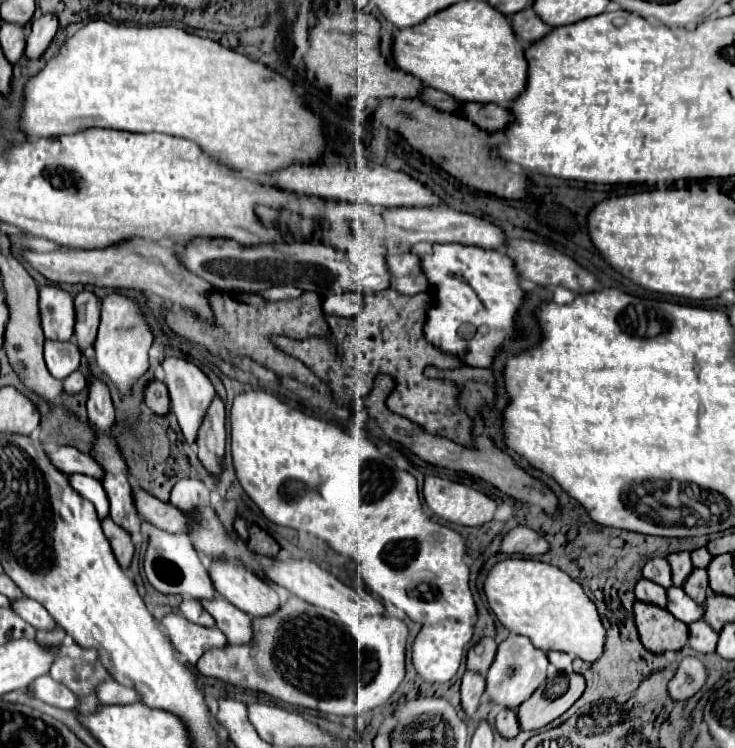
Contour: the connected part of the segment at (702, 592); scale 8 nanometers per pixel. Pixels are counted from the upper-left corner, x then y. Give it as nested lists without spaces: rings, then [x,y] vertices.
[[[694,569],[692,577],[688,577],[688,581],[684,583],[684,591],[702,605],[708,597],[708,573],[706,573],[706,569]]]

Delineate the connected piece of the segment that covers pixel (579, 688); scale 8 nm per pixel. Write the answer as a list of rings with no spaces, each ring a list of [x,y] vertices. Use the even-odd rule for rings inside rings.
[[[572,673],[568,677],[568,691],[558,697],[558,699],[546,699],[544,689],[536,689],[536,693],[524,701],[524,705],[520,705],[518,709],[518,723],[524,731],[534,731],[534,729],[542,729],[548,723],[552,723],[554,719],[558,719],[562,713],[566,713],[584,693],[586,683],[584,677],[580,677],[578,673]]]

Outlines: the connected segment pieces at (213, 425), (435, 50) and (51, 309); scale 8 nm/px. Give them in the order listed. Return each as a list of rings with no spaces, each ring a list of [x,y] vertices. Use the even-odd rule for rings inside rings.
[[[214,395],[196,437],[198,457],[212,475],[220,473],[220,461],[224,457],[224,447],[226,447],[224,419],[226,419],[224,403],[218,395]]]
[[[460,1],[444,9],[444,13],[428,17],[428,21],[424,21],[424,25],[418,25],[416,29],[400,29],[392,41],[390,53],[398,67],[422,79],[426,87],[450,93],[460,101],[496,103],[508,107],[520,97],[528,81],[528,61],[524,55],[524,47],[520,45],[512,29],[512,21],[504,13],[488,5],[488,1]]]
[[[56,285],[38,287],[40,319],[48,339],[68,341],[74,335],[74,303],[72,295]]]

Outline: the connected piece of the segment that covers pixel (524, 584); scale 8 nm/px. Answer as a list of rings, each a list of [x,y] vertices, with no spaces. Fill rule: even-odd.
[[[506,559],[492,567],[484,591],[498,621],[516,635],[528,637],[540,651],[564,651],[586,663],[604,653],[606,629],[594,601],[568,573],[536,559]]]

